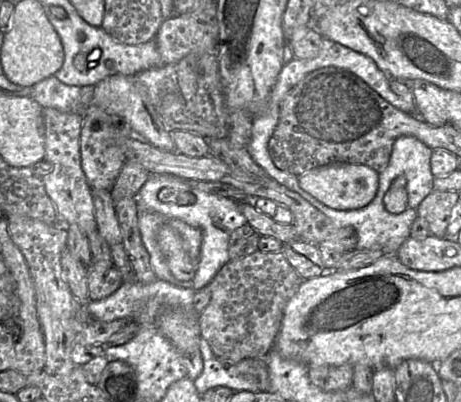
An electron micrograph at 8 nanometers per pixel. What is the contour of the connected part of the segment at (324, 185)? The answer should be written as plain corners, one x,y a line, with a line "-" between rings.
334,162
313,168
297,178
300,188
322,204
336,210
354,210
373,200
378,189
379,173
362,164

